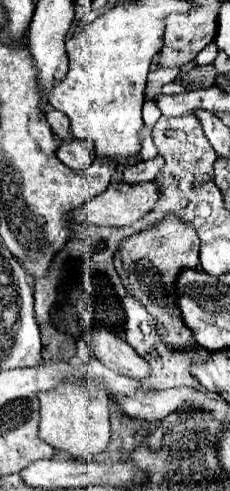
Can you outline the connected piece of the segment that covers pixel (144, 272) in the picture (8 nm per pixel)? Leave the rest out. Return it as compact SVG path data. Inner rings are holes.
M167 216L159 224L149 226L137 236L123 240L115 256L115 268L123 280L125 290L137 300L141 300L147 312L153 314L153 318L157 320L157 334L167 346L189 348L197 344L195 336L189 332L189 328L185 328L185 322L181 320L181 312L177 308L175 282L185 268L201 270L199 246L201 242L193 232L191 224L179 220L177 216Z

